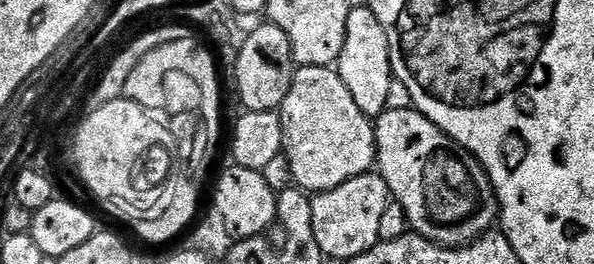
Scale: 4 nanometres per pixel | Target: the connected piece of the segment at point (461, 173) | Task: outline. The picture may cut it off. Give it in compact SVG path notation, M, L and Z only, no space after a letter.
M417 110L379 114L374 141L378 143L377 173L388 184L391 199L404 208L413 233L437 246L457 248L466 246L499 221L498 197L484 167Z

